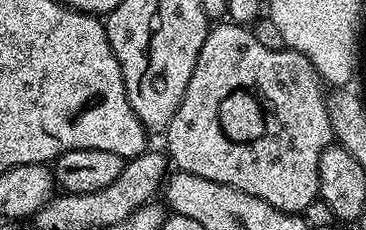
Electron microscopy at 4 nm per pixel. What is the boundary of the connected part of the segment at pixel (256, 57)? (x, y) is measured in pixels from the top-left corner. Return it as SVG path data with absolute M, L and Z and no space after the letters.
M220 22L209 27L206 42L202 42L202 50L198 54L198 62L194 66L194 74L190 74L190 86L186 86L186 94L178 106L172 121L168 123L167 155L171 163L181 172L189 172L198 178L210 178L210 182L222 182L226 186L234 186L234 190L242 190L246 194L254 194L254 198L262 198L262 202L270 202L279 212L302 214L310 202L317 200L320 194L320 179L318 178L318 162L322 158L325 148L333 143L332 126L328 117L328 101L325 85L319 72L302 53L287 46L278 50L269 50L262 46L258 38L247 28L231 22Z

